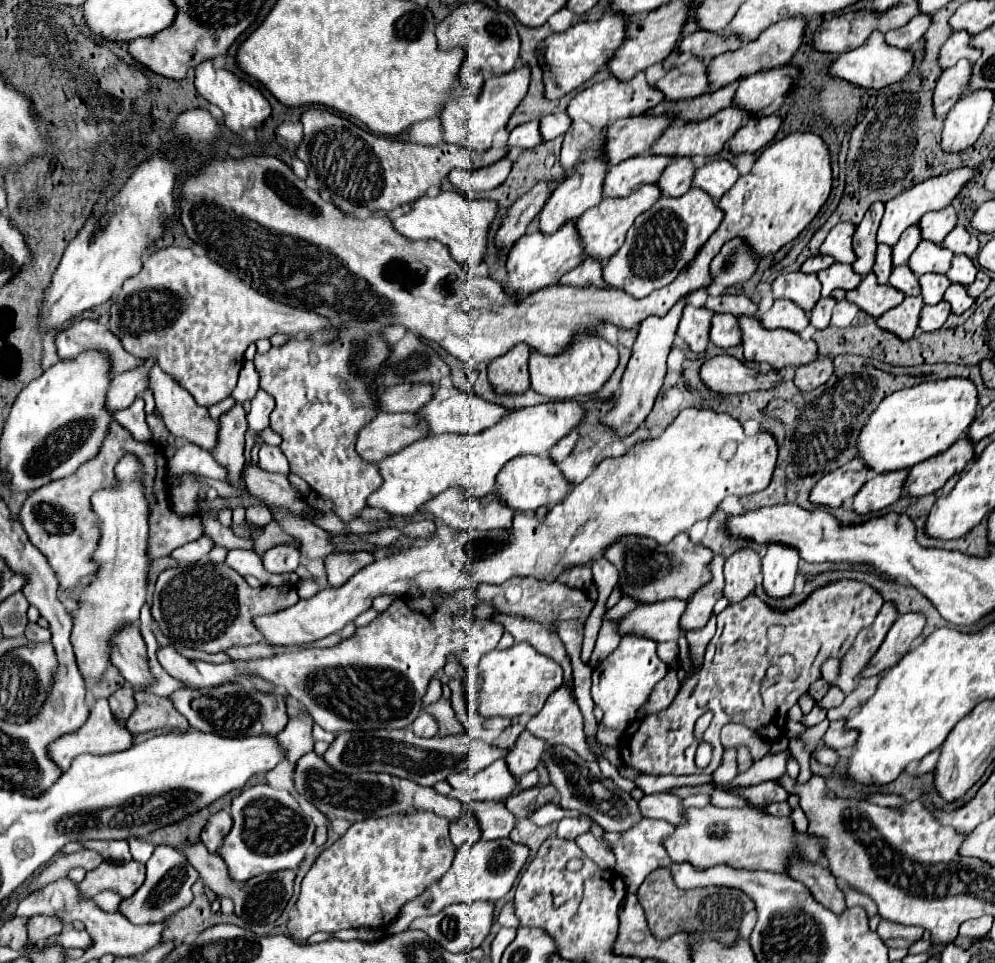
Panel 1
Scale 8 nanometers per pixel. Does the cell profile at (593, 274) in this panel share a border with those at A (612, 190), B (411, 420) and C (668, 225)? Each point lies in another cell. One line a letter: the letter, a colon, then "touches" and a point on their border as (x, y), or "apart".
A: apart
B: apart
C: touches (602, 275)

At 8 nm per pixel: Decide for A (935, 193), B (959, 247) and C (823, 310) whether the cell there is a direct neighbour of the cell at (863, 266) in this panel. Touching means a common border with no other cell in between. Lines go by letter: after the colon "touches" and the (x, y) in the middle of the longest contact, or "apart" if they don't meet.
A: touches (879, 224)
B: apart
C: apart

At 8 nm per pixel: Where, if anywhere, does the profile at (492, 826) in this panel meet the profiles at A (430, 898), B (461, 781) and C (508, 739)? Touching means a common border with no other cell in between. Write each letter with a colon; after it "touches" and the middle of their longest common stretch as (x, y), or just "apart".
A: touches (494, 839)
B: touches (488, 800)
C: apart

